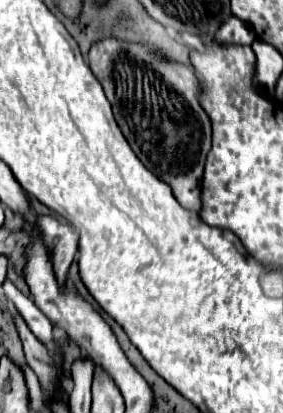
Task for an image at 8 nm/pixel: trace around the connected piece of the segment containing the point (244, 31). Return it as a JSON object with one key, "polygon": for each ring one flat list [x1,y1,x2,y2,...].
{"polygon":[[231,16,215,34,217,44,239,44,239,46,249,46,255,40,255,32,249,24,241,22,239,18]]}

